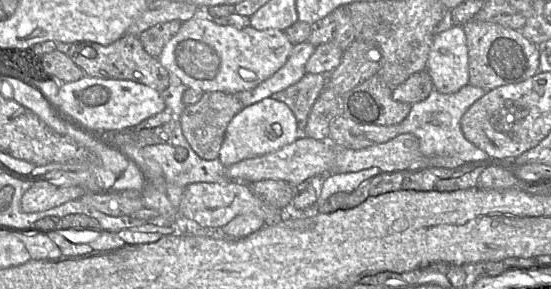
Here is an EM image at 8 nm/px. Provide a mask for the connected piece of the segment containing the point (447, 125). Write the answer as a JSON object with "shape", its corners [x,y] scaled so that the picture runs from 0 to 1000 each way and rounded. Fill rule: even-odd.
{"shape":[[[855,291],[819,325],[804,325],[786,308],[771,346],[746,363],[740,401],[724,426],[724,460],[751,464],[760,481],[764,526],[771,536],[815,540],[842,561],[862,564],[887,550],[891,540],[848,484],[837,446],[837,412],[842,391],[882,318]]]}

